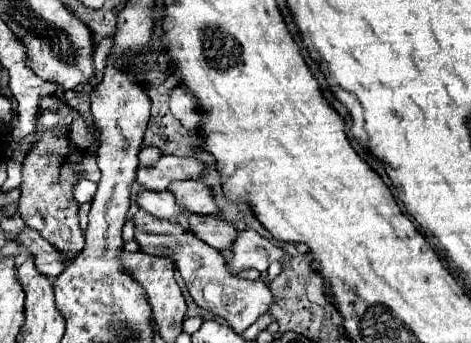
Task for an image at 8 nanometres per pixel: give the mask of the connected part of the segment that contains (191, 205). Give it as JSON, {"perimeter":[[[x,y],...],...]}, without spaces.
{"perimeter":[[[200,179],[172,183],[168,187],[168,191],[172,191],[176,195],[178,203],[182,203],[182,207],[186,207],[186,211],[192,211],[198,215],[218,213],[218,205],[216,205],[212,187],[204,185]]]}

